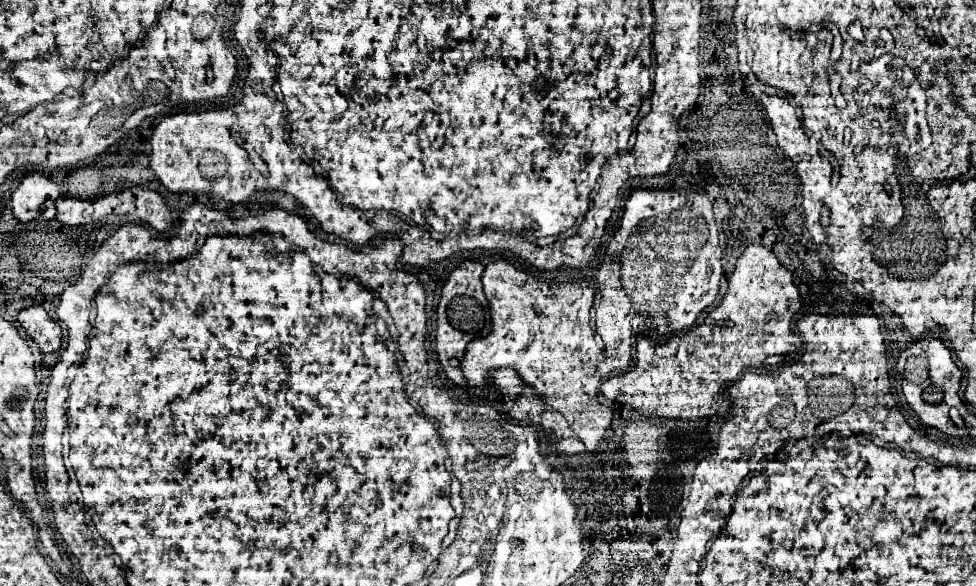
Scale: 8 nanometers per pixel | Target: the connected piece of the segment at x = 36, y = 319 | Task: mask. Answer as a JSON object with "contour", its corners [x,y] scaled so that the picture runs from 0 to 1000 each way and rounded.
{"contour":[[[30,522],[19,539],[17,549],[28,563],[28,570],[38,584],[42,601],[56,601],[63,590],[63,560],[46,532],[44,522]]]}

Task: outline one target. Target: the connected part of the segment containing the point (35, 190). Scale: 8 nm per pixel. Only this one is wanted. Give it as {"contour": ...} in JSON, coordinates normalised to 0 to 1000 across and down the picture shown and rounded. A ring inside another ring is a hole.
{"contour":[[[36,294],[28,297],[11,334],[13,365],[22,379],[54,375],[56,341],[60,334],[63,334],[63,324],[54,307]]]}

